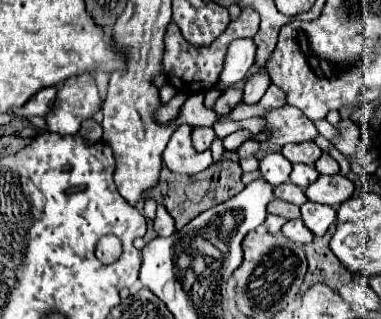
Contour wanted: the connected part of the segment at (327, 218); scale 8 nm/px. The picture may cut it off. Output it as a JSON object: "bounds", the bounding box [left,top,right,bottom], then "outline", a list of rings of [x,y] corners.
{"bounds":[301,202,337,236],"outline":[[[305,202],[301,206],[301,218],[315,236],[323,236],[327,232],[327,228],[335,222],[335,216],[337,216],[337,212],[333,206],[323,206],[323,204],[315,204],[315,202]]]}

